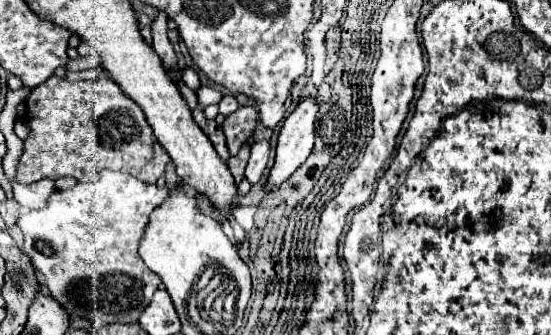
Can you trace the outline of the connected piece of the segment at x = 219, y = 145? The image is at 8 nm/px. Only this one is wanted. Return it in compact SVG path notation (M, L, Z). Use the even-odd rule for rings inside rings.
M196 107L196 109L192 111L192 115L194 115L194 121L200 125L200 129L202 129L202 131L208 135L208 139L212 141L212 145L214 145L216 153L220 155L220 159L226 161L230 155L228 155L228 149L226 149L226 139L224 139L222 127L220 127L216 121L206 119L202 107Z

